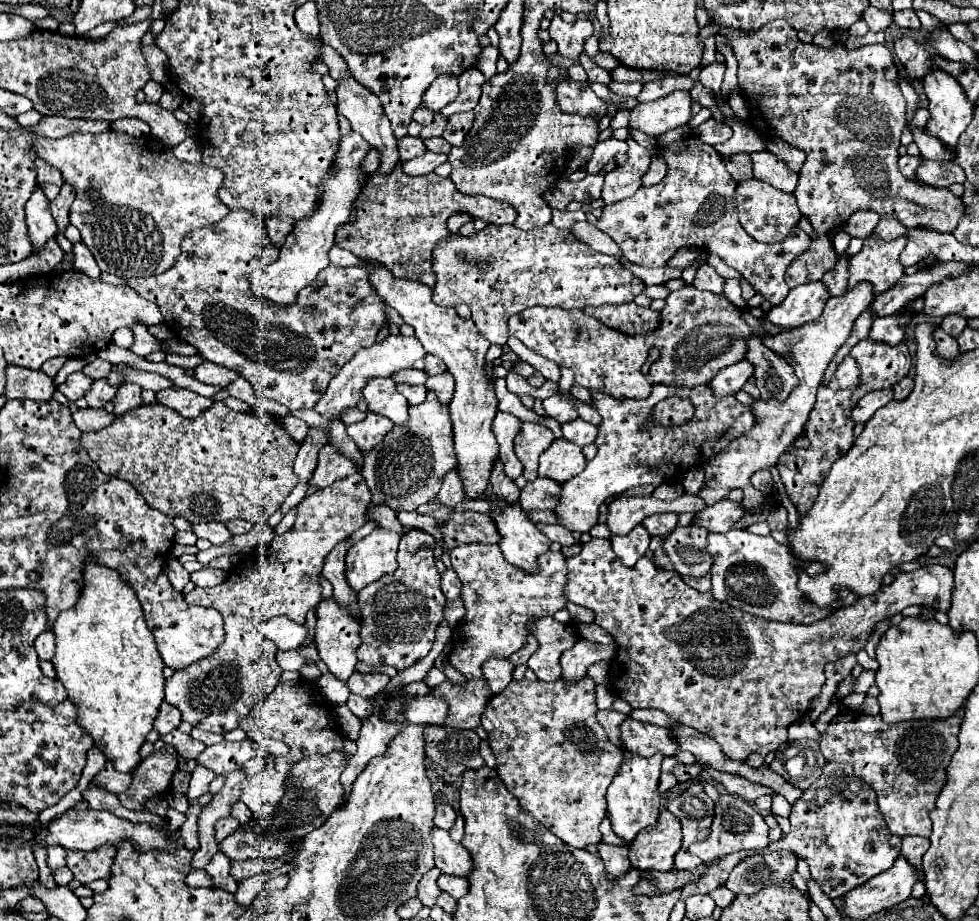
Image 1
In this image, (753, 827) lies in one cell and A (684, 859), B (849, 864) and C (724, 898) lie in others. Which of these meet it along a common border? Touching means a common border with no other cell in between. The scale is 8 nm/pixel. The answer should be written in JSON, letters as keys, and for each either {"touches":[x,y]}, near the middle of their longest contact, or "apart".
{"A":{"touches":[695,854]},"B":{"touches":[738,852]},"C":"apart"}

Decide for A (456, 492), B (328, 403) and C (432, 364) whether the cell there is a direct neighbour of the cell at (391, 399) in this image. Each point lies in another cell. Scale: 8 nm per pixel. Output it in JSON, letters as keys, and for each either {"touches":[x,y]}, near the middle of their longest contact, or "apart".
{"A":"apart","B":{"touches":[369,379]},"C":"apart"}

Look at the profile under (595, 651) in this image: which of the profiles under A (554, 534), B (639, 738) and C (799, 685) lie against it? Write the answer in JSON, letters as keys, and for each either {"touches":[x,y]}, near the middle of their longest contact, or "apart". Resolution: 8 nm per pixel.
{"A":"apart","B":"apart","C":{"touches":[615,653]}}

